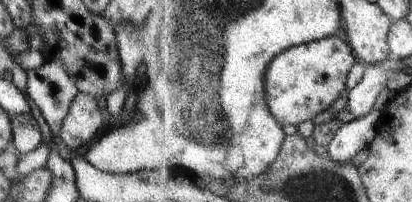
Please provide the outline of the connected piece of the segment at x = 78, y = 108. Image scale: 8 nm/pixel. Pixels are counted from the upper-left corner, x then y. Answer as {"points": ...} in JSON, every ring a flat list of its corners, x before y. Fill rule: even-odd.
{"points":[[78,93,70,104,58,136,71,153,83,153,88,142,92,142,98,136,98,130,105,126,97,102,94,96]]}

